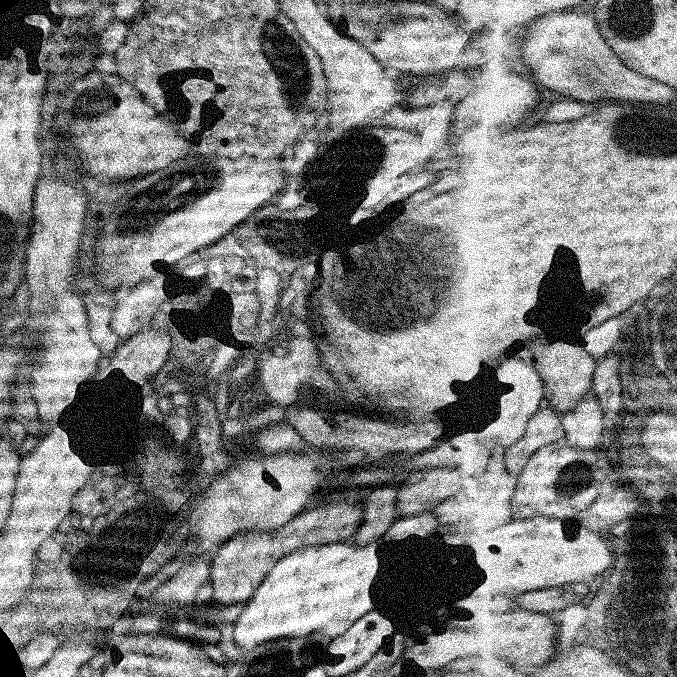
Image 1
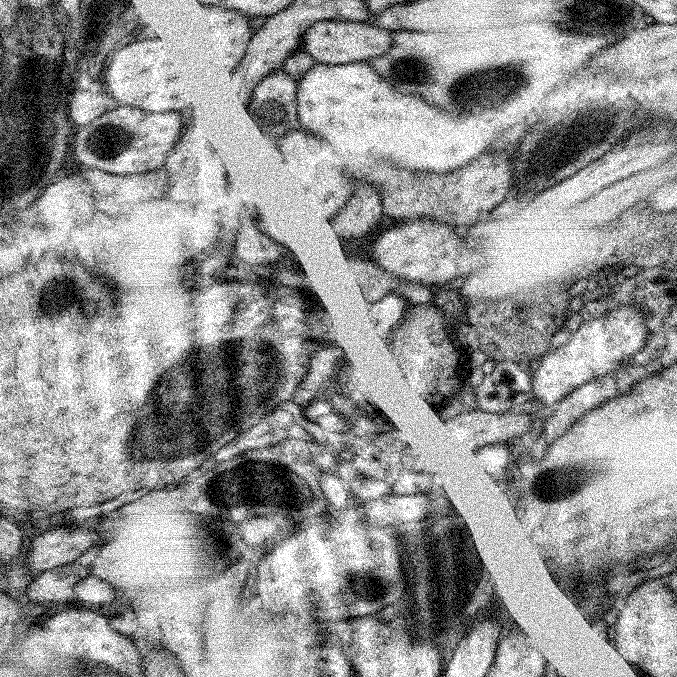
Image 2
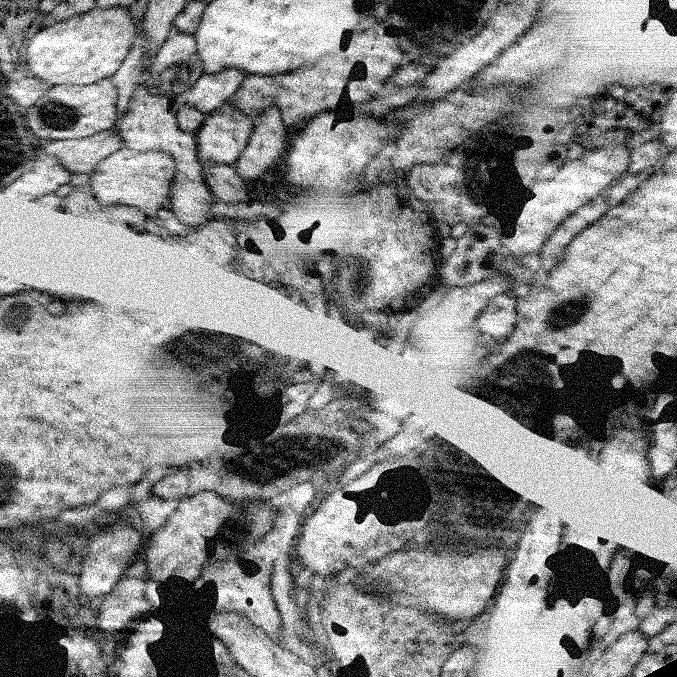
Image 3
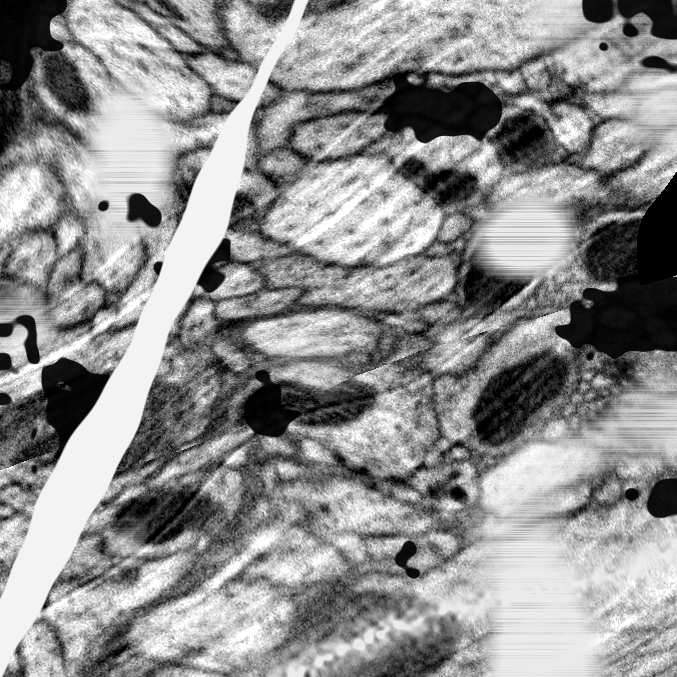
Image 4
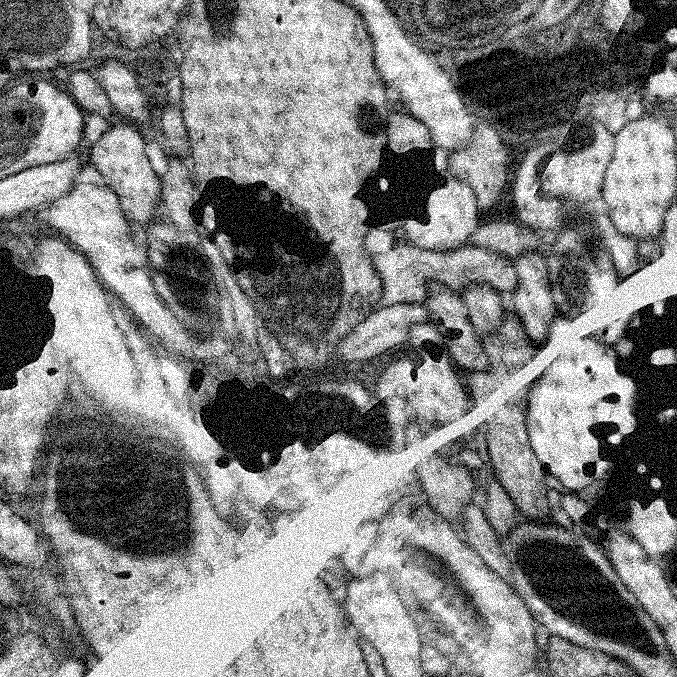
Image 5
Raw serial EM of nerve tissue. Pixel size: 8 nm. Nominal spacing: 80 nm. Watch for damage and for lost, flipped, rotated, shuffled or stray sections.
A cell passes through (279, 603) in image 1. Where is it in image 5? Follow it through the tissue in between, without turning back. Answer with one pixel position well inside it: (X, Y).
(585, 409)

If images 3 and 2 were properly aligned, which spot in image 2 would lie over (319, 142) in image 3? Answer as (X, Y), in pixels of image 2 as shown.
(402, 249)

